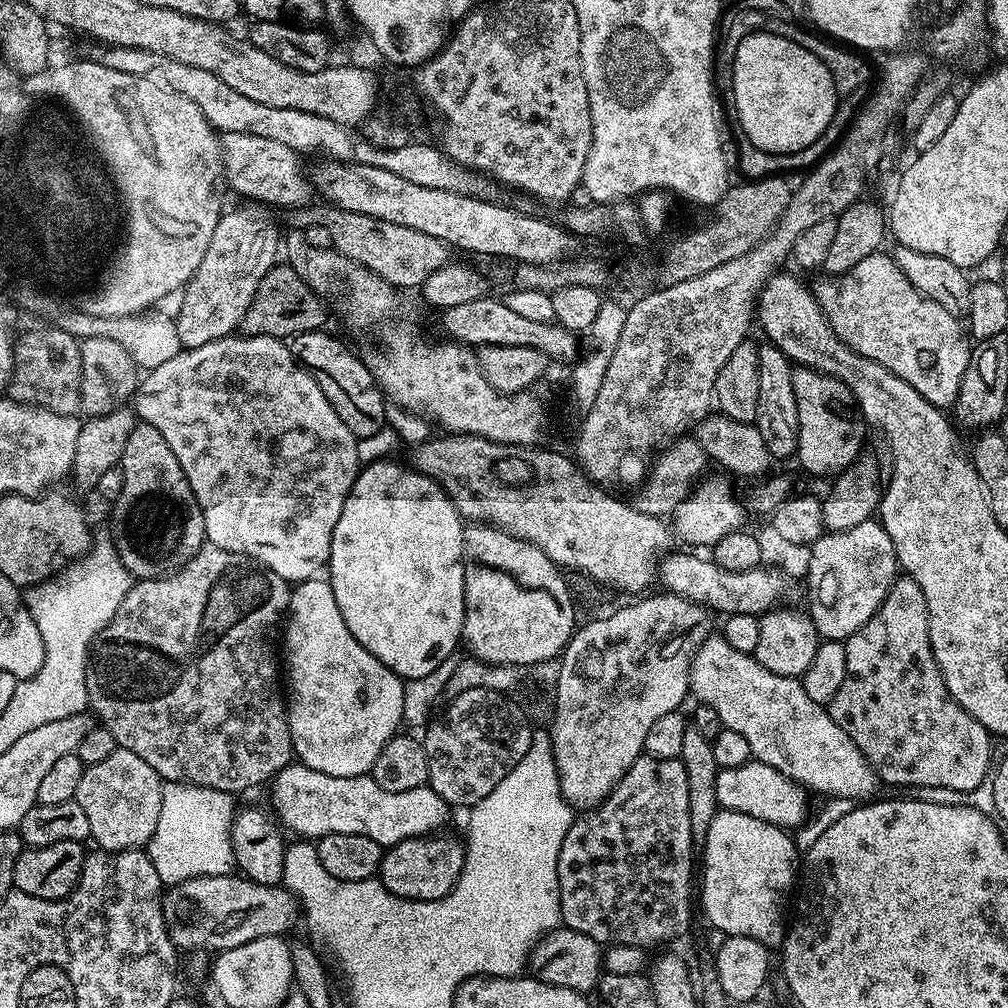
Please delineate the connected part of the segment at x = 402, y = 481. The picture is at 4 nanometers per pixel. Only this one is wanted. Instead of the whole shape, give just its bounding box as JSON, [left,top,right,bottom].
[326,460,465,679]

